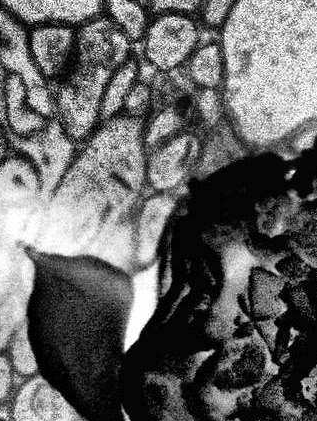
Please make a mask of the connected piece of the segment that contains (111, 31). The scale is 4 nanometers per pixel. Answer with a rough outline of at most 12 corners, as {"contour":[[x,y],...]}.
{"contour":[[107,16],[75,31],[55,87],[56,117],[74,140],[92,133],[130,39]]}

